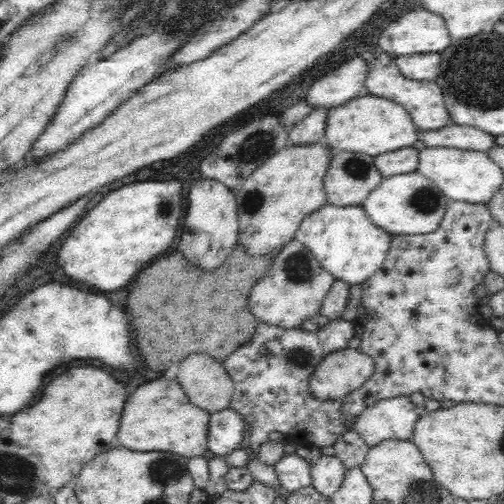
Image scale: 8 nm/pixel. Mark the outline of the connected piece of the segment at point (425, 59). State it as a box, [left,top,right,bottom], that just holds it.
[394,52,440,80]

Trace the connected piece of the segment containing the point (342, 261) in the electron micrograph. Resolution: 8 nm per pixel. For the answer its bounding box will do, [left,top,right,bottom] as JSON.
[295,202,392,285]

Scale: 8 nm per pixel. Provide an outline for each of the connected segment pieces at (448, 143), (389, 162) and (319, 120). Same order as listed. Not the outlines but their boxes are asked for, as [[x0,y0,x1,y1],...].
[[419,122,498,153],[374,147,420,178],[288,108,328,146]]

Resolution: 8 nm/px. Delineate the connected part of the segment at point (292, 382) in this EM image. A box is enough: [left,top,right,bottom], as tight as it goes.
[221,318,356,448]

